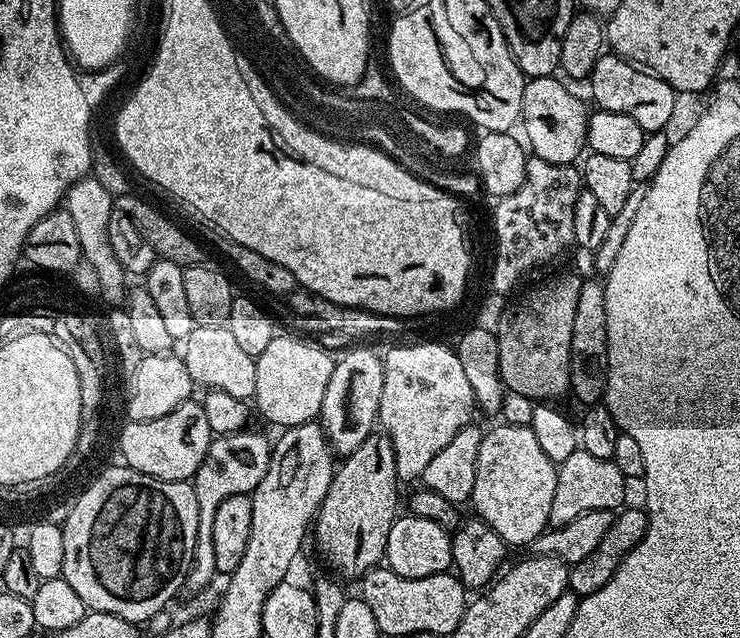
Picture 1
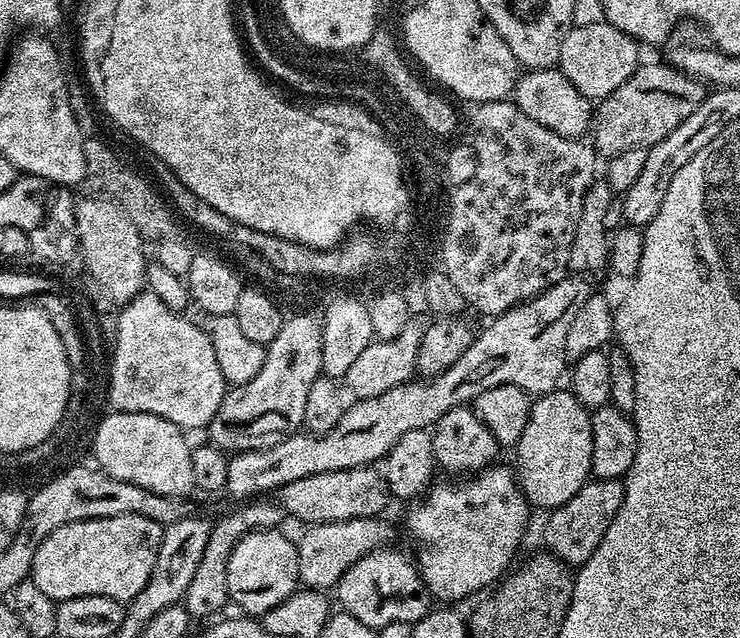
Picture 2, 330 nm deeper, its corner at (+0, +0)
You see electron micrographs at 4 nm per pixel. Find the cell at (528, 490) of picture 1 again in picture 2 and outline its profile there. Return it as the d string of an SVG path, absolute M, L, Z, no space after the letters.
M570 390L560 391L546 392L532 400L526 430L522 430L522 438L514 449L516 481L519 482L520 489L524 491L524 497L533 509L551 510L570 502L570 498L574 498L574 494L578 494L578 490L582 490L582 486L588 483L592 476L592 455L594 454L592 412L584 408L582 402L578 402L578 398Z

